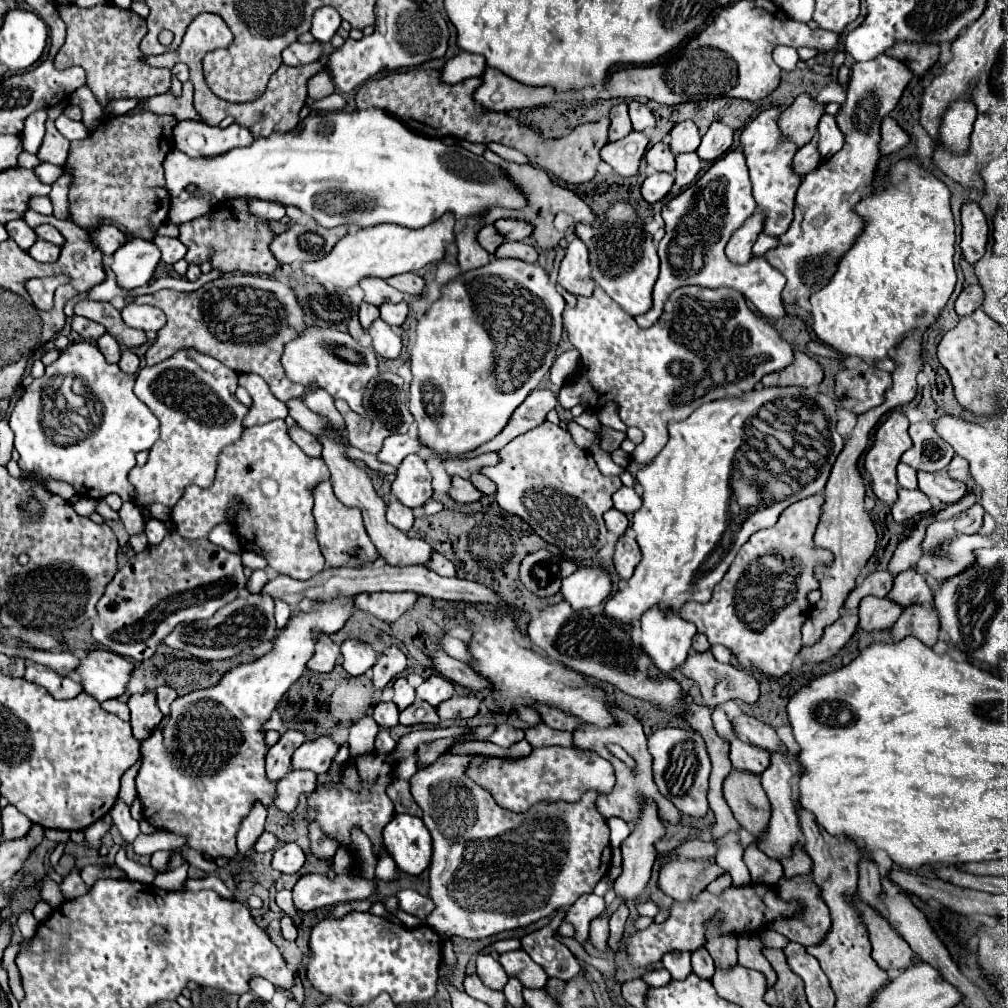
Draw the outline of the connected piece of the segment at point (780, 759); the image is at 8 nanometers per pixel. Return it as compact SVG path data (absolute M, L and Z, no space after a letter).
M773 752L769 768L761 774L763 790L767 792L767 798L771 802L771 818L769 818L769 826L765 828L765 832L757 836L753 844L757 844L761 852L765 852L769 858L775 858L775 860L789 858L795 846L801 844L801 824L797 816L797 804L793 802L793 794L791 794L791 778L793 778L791 758L785 752Z

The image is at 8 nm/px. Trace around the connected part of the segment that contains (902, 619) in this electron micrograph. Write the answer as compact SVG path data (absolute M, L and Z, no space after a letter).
M931 604L907 606L891 630L893 640L901 640L913 634L925 646L933 646L939 636L939 614Z

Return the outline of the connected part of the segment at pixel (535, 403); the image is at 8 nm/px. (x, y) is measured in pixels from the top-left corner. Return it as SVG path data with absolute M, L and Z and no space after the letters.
M535 388L529 398L525 398L525 402L513 412L513 416L509 418L507 426L487 444L479 446L473 454L481 454L481 452L499 452L507 442L511 442L515 436L539 426L547 412L553 410L557 406L557 394L551 390L541 390Z

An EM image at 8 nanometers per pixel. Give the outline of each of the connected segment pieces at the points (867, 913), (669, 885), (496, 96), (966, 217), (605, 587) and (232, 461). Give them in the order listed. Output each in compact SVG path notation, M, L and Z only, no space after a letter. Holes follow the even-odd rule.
M853 898L853 904L861 912L863 922L867 926L869 940L873 946L873 960L877 962L877 966L883 970L887 970L887 964L891 964L891 968L895 970L909 968L913 964L913 950L909 948L909 944L875 910L865 906L857 898Z
M671 860L659 870L659 888L675 902L689 902L723 870L703 860Z
M485 68L483 84L475 90L473 100L493 112L509 112L521 108L535 108L555 100L571 100L573 94L555 94L549 88L533 88L513 78L507 78L495 68Z
M967 200L961 206L961 252L963 258L969 264L975 264L983 254L985 254L985 244L987 244L987 218L981 210L981 206L975 200Z
M583 568L561 582L561 594L573 610L599 606L611 594L611 578L603 568Z
M273 420L261 426L245 428L241 442L237 446L229 446L229 450L221 452L217 476L209 490L187 488L183 498L171 508L171 522L175 524L175 532L187 540L207 538L209 532L219 524L233 526L239 538L242 551L253 551L267 560L271 568L279 574L287 574L297 580L309 580L325 568L325 558L319 550L317 528L313 522L313 490L319 482L329 480L331 474L321 458L311 458L303 454L303 450L289 438L289 428L285 420ZM239 500L239 512L229 516L229 506Z

